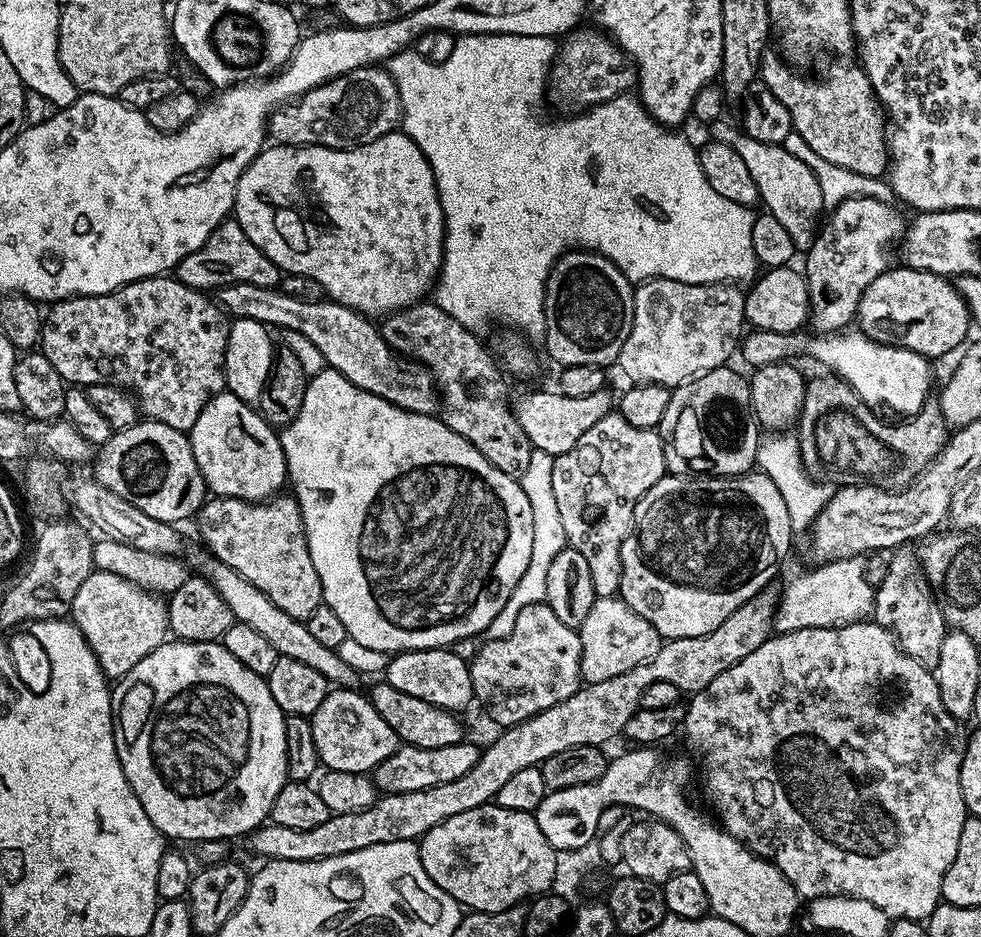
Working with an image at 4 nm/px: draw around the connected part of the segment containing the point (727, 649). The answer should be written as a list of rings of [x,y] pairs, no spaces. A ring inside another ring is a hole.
[[[769,586],[738,606],[738,610],[734,610],[718,630],[698,638],[664,640],[653,660],[634,666],[634,670],[626,670],[626,674],[618,674],[618,678],[585,683],[574,695],[566,698],[566,702],[558,702],[513,728],[503,729],[499,733],[501,736],[481,751],[473,769],[455,782],[442,782],[442,786],[430,786],[430,790],[410,790],[410,794],[381,795],[374,806],[354,814],[329,815],[328,820],[322,822],[322,826],[314,826],[314,830],[289,830],[286,826],[268,822],[248,833],[248,848],[254,855],[264,856],[260,858],[265,861],[314,862],[322,858],[338,858],[338,854],[354,854],[354,850],[366,850],[366,846],[382,846],[382,842],[419,841],[420,837],[438,826],[438,822],[446,822],[446,818],[454,818],[454,814],[474,810],[474,806],[493,803],[498,790],[502,790],[502,785],[512,775],[518,774],[518,770],[535,768],[546,758],[554,758],[554,754],[562,754],[562,750],[570,750],[574,746],[604,746],[607,740],[619,737],[626,722],[630,722],[630,714],[640,707],[646,686],[654,686],[654,682],[670,682],[678,686],[681,694],[701,692],[710,686],[722,670],[730,670],[734,662],[742,662],[746,654],[758,650],[758,646],[773,635],[774,613],[778,607],[778,592],[774,589]]]

